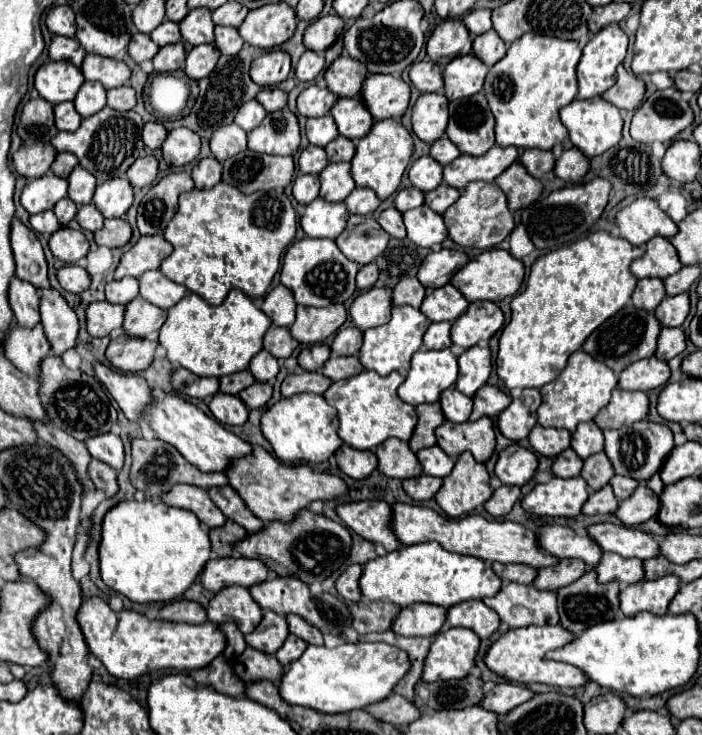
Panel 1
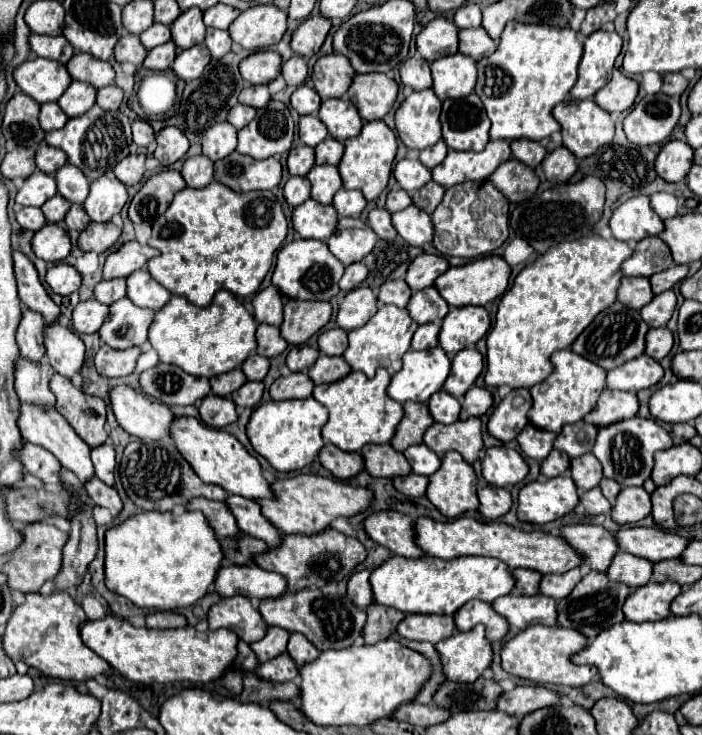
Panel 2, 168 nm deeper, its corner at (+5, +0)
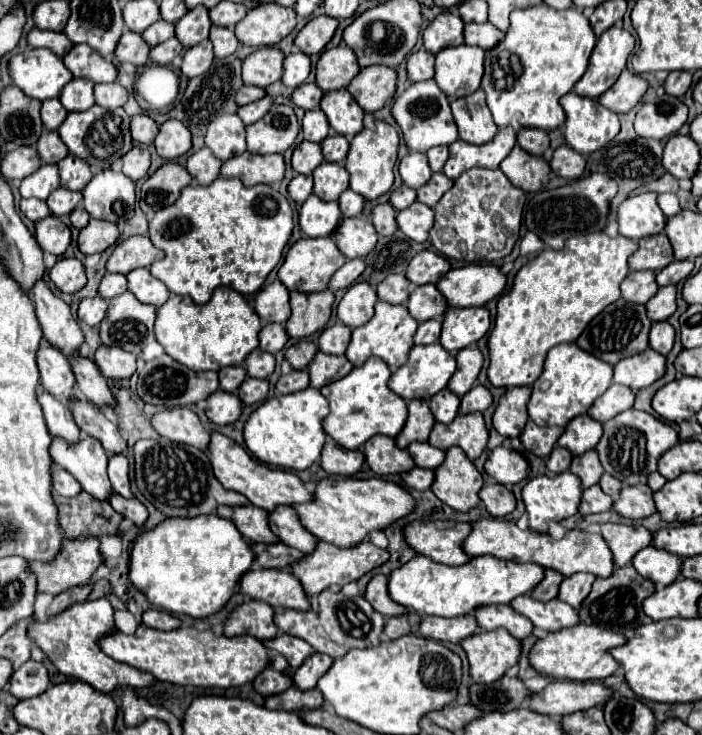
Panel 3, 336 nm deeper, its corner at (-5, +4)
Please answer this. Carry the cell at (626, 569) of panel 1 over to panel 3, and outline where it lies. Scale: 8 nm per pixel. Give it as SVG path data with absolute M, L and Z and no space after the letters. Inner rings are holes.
M648 546L634 556L632 564L638 570L638 574L652 580L656 584L656 588L666 588L680 576L682 558L678 558L676 554L670 554L666 550Z

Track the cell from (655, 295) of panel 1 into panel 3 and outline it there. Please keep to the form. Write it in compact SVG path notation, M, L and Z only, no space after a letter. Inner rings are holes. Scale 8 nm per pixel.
M652 270L630 272L620 284L620 292L624 300L630 300L634 304L646 304L658 292L654 272Z

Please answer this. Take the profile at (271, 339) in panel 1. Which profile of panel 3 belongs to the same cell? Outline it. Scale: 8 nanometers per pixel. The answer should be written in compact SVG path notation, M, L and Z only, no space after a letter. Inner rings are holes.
M266 324L260 330L258 338L260 338L260 350L270 352L270 354L280 352L288 342L288 334L286 334L282 324Z

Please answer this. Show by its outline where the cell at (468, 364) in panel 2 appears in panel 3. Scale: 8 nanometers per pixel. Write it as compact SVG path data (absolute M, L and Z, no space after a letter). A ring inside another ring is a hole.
M476 346L462 348L456 354L458 368L456 368L454 376L450 378L448 390L454 392L456 396L464 396L472 388L472 384L476 382L480 370L482 370L482 362L484 362L484 356L482 356L482 352Z

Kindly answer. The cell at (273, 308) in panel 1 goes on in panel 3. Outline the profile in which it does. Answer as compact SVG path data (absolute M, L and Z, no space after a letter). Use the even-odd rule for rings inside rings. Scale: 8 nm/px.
M274 280L272 284L264 286L254 300L254 310L260 316L262 324L278 322L284 324L290 318L290 304L288 304L288 290Z

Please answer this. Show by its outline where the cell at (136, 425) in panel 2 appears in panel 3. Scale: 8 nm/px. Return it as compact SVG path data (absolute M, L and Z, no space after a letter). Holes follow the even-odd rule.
M172 408L158 412L152 418L152 426L160 436L170 438L172 442L190 444L194 448L202 448L202 452L208 450L210 430L200 424L198 416L190 408Z

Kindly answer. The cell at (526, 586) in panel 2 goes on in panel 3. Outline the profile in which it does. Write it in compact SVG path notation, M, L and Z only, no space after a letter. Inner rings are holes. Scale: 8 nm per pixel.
M546 570L546 576L544 580L534 588L534 592L530 594L534 600L540 600L540 602L548 602L548 600L554 600L558 596L558 588L562 584L562 574L554 572L554 570Z

